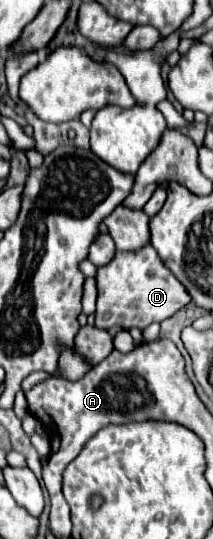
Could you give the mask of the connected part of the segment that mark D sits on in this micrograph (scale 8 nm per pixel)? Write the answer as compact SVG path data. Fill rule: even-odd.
M148 243L142 251L116 251L112 261L100 265L96 271L98 305L96 305L96 327L140 327L146 329L152 323L160 323L172 317L178 309L190 303L190 295L184 285L164 267L158 253Z

